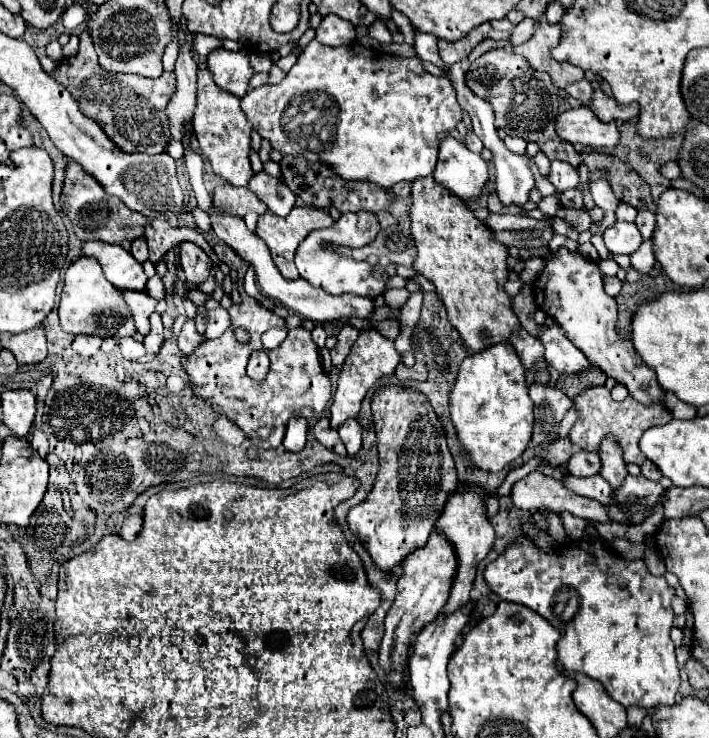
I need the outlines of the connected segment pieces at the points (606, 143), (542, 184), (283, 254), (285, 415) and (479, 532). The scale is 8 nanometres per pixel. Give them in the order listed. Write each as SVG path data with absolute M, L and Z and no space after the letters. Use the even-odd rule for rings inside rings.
M586 106L564 110L556 120L556 132L570 144L590 146L594 150L614 148L620 142L618 122L604 124Z
M532 162L532 172L534 172L534 178L536 178L536 188L544 194L544 196L556 196L556 188L544 178L542 180L542 176L540 176L540 172L538 172L538 168L536 168L536 164Z
M300 206L294 208L288 216L276 216L274 212L266 212L258 218L258 226L256 226L256 234L266 242L266 246L270 248L270 256L276 264L276 268L280 270L280 274L284 278L298 278L298 270L294 266L294 250L298 248L298 244L308 236L308 232L316 230L316 228L326 228L330 226L334 220L330 218L330 214L322 208L316 206Z
M240 288L242 302L239 306L232 305L230 312L231 326L218 338L206 340L198 346L190 356L186 356L184 370L192 378L192 388L198 396L208 400L212 406L220 406L222 414L228 416L248 438L260 438L270 442L272 448L278 448L284 438L286 422L292 414L300 414L310 418L320 418L326 404L330 402L332 388L330 380L322 370L320 354L316 344L310 338L310 330L306 328L292 328L288 330L286 340L280 348L266 350L262 346L260 336L268 328L284 328L286 320L276 316L274 312L258 306L256 298L248 296ZM236 328L246 328L250 332L250 340L246 344L234 338ZM252 350L266 350L270 356L270 374L262 382L254 382L246 374L246 364Z
M534 456L532 460L528 460L524 466L518 466L518 468L512 468L504 482L500 484L498 490L486 490L484 486L480 484L466 484L462 488L458 488L456 492L452 492L452 496L448 496L448 504L444 506L444 512L440 516L440 520L436 522L436 530L440 534L444 534L452 544L454 544L454 550L456 550L456 556L458 556L458 572L456 572L456 578L454 578L454 584L452 584L452 592L450 592L450 598L448 598L448 604L444 606L442 610L442 616L444 614L450 614L454 612L456 608L460 608L462 604L466 604L470 600L470 590L472 590L472 582L474 582L474 574L476 574L476 566L480 560L486 558L488 550L492 548L492 542L494 542L494 528L490 526L490 520L486 516L486 506L484 502L496 494L510 494L510 488L512 488L512 482L524 478L528 472L536 470L540 466L542 458L540 456Z

